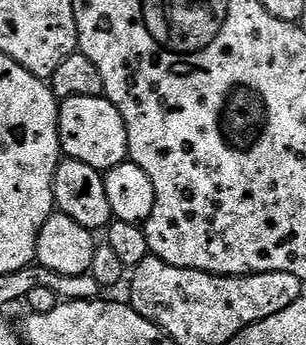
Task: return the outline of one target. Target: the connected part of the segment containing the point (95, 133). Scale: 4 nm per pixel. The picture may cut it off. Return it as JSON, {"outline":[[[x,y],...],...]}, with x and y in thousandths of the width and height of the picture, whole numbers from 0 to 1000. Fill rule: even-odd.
{"outline":[[[337,275],[317,281],[225,281],[193,304],[193,423],[222,461],[248,461],[330,499],[356,499],[418,458],[415,365],[395,328]]]}

